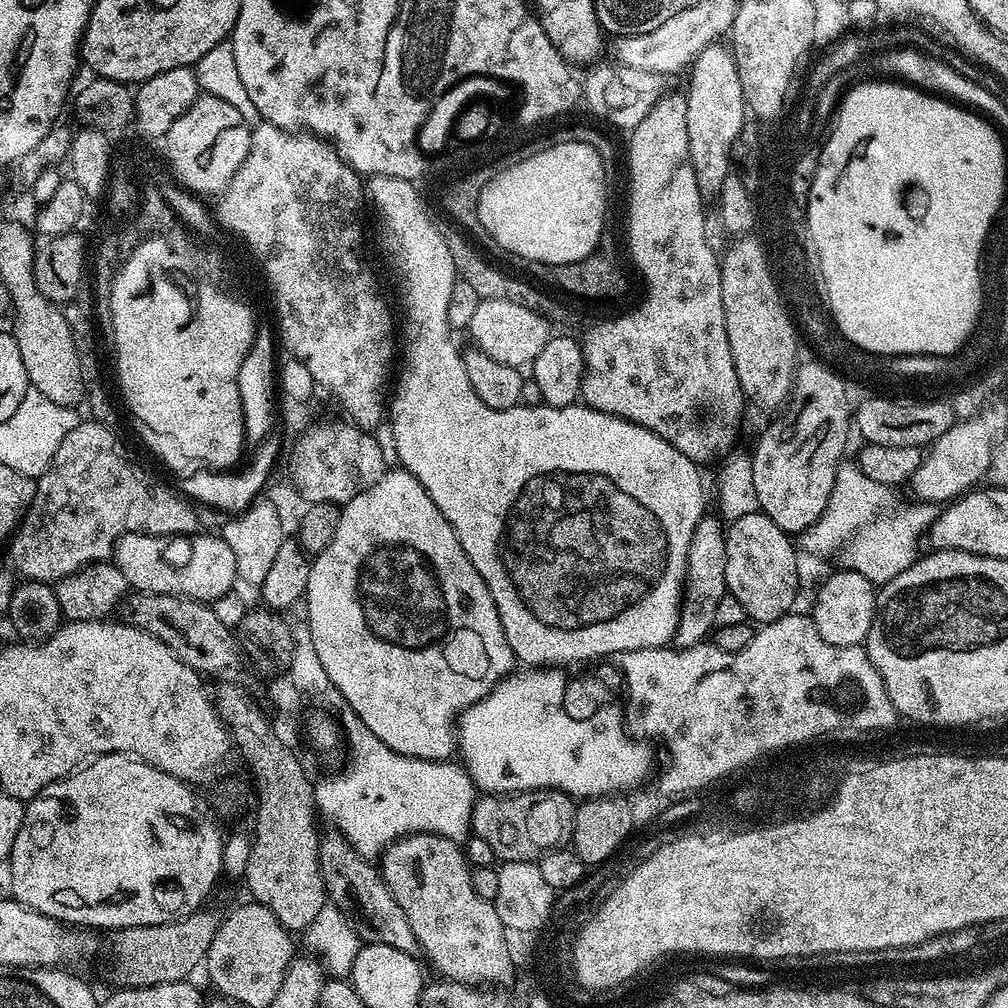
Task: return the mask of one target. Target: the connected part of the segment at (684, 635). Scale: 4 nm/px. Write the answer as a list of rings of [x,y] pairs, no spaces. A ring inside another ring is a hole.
[[[705,514],[698,522],[698,526],[694,526],[686,566],[688,569],[684,575],[680,617],[676,632],[671,638],[671,643],[676,648],[689,648],[695,644],[703,644],[709,639],[710,633],[716,628],[714,613],[718,607],[718,601],[728,591],[726,586],[726,528],[719,515]]]

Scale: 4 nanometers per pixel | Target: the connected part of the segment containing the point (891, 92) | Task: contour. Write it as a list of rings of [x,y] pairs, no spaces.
[[[872,78],[867,82],[856,82],[843,93],[842,99],[844,101],[841,102],[840,109],[836,112],[836,121],[832,124],[832,133],[826,136],[820,149],[820,159],[809,190],[808,224],[813,228],[816,236],[815,247],[820,251],[821,262],[824,265],[822,274],[826,278],[828,288],[832,291],[832,298],[826,302],[827,307],[832,308],[835,314],[840,316],[841,323],[846,325],[847,332],[852,334],[855,340],[866,342],[871,348],[944,348],[944,352],[948,352],[948,348],[956,348],[956,344],[960,344],[960,336],[968,332],[968,324],[972,324],[972,316],[976,316],[976,276],[978,274],[976,248],[980,248],[980,236],[984,236],[984,224],[988,224],[988,216],[992,216],[992,208],[996,208],[996,196],[1000,196],[1000,147],[994,146],[992,132],[986,130],[989,121],[983,115],[959,103],[949,102],[939,95],[920,91],[919,88],[911,87],[903,82],[893,82],[887,78]]]

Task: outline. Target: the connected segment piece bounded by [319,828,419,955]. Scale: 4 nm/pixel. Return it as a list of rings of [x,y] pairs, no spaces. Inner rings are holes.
[[[330,828],[324,832],[319,842],[319,864],[323,874],[325,893],[329,901],[342,910],[349,910],[353,904],[360,917],[354,920],[357,936],[361,941],[370,944],[394,946],[403,953],[417,955],[419,944],[414,938],[414,932],[403,913],[401,906],[390,894],[379,869],[365,857],[357,854],[353,846],[339,829]]]

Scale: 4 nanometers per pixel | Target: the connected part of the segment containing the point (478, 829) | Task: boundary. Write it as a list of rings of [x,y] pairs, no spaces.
[[[545,788],[534,792],[484,794],[472,808],[471,835],[482,838],[492,847],[497,861],[539,861],[541,856],[565,847],[572,839],[577,801],[566,792]]]

